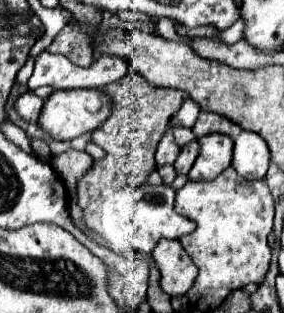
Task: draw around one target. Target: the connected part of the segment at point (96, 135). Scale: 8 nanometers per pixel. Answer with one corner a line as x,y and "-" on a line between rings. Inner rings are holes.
141,75
123,77
103,91
113,99
111,117
91,133
91,141
105,151
103,159
93,161
93,167
83,173
77,181
77,187
99,187
99,183
131,183
131,187
145,185
147,177
155,171
155,149
163,131
169,123
169,117
177,113
181,103
187,99
187,93
177,89
163,89
147,83

